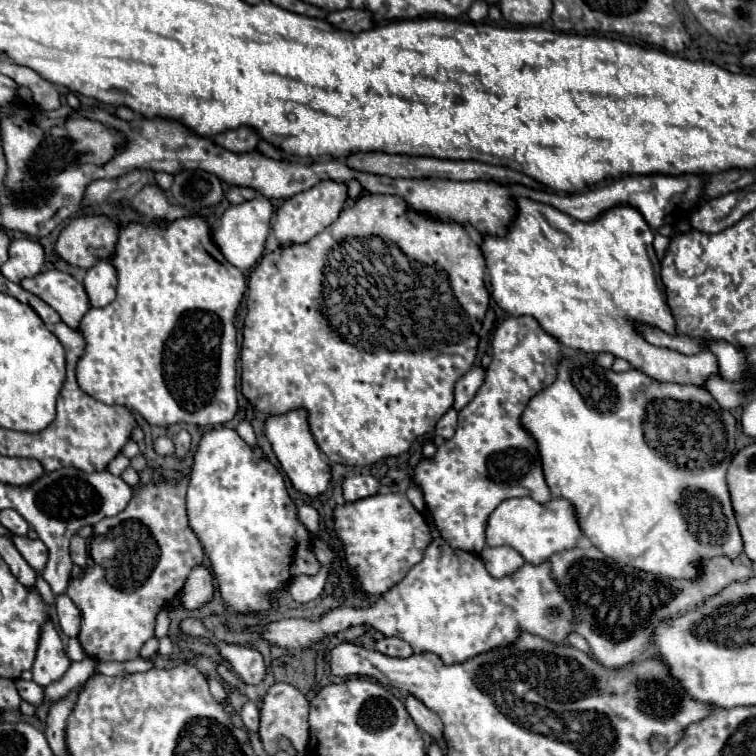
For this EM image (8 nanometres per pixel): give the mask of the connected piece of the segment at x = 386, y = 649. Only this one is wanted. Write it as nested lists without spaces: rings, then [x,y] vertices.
[[[381,638],[381,640],[375,640],[375,648],[381,654],[395,656],[395,658],[407,658],[407,656],[413,654],[411,646],[407,642],[403,642],[401,638]]]

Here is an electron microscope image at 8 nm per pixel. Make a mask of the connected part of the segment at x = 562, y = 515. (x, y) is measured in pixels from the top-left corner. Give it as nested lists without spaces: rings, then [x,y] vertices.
[[[509,498],[503,500],[487,518],[487,546],[511,546],[529,564],[541,564],[549,560],[553,552],[573,548],[581,538],[571,504],[563,498],[553,498],[547,504],[539,504],[533,498]]]

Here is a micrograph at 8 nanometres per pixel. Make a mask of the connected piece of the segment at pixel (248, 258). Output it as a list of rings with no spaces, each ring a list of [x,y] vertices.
[[[253,198],[249,202],[243,202],[243,204],[237,204],[237,206],[231,206],[223,212],[223,216],[219,218],[215,230],[213,230],[213,240],[217,244],[217,248],[221,250],[221,254],[239,270],[243,272],[249,272],[257,260],[261,258],[263,254],[263,248],[265,248],[265,240],[267,240],[267,234],[269,234],[269,220],[271,220],[271,214],[273,214],[273,208],[271,208],[271,202],[267,198]]]

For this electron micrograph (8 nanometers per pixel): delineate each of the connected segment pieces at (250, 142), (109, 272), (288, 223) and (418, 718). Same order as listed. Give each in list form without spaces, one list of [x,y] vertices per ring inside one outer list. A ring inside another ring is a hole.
[[[241,126],[237,130],[227,130],[223,134],[213,136],[213,142],[217,142],[219,146],[231,150],[231,152],[249,152],[257,146],[259,136],[253,128],[249,126]]]
[[[97,262],[97,266],[87,270],[83,280],[85,292],[89,294],[91,306],[107,306],[117,296],[117,270],[111,262]]]
[[[321,180],[317,186],[303,190],[301,194],[295,194],[293,198],[287,198],[275,212],[271,220],[273,234],[277,236],[279,244],[301,244],[325,230],[329,224],[333,224],[347,200],[347,184],[335,182],[335,180]]]
[[[407,696],[405,698],[405,704],[407,704],[407,712],[411,714],[413,722],[423,730],[427,732],[433,740],[437,742],[443,742],[443,722],[441,718],[437,718],[437,714],[433,714],[429,708],[425,708],[417,698],[413,696]]]

